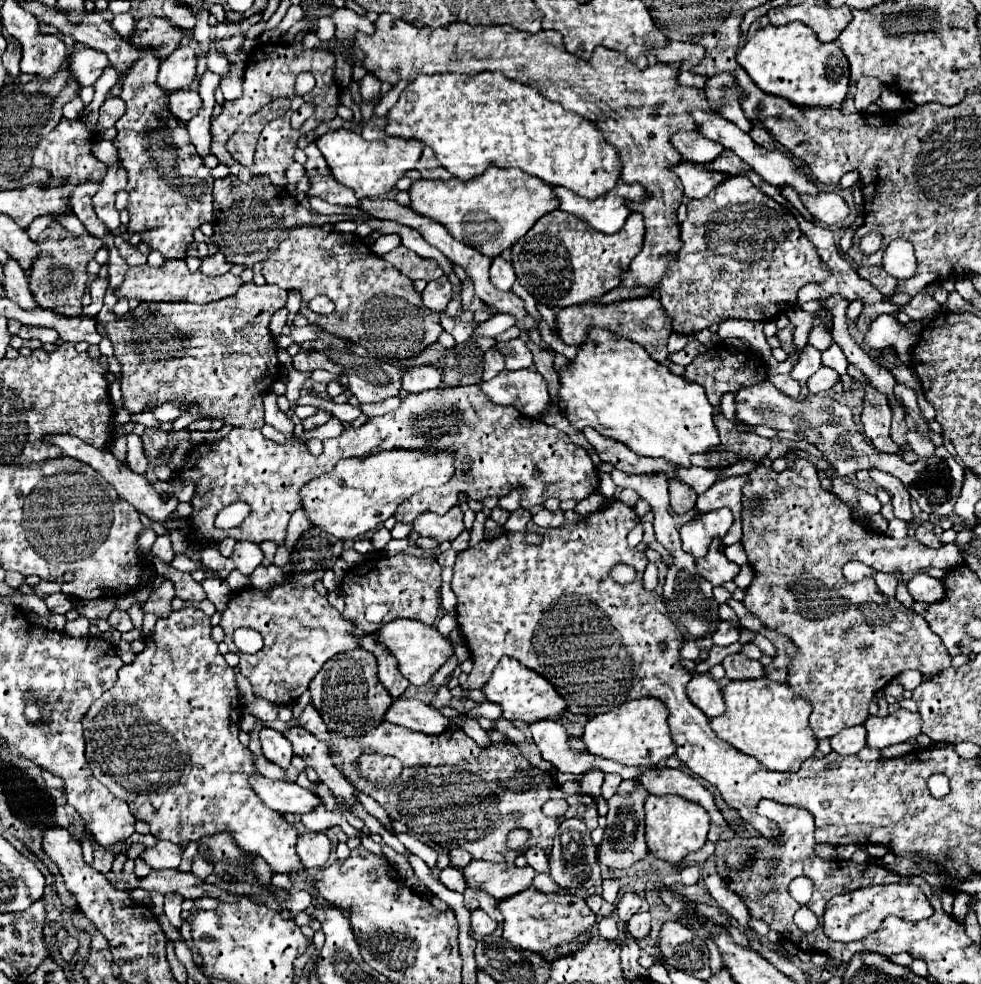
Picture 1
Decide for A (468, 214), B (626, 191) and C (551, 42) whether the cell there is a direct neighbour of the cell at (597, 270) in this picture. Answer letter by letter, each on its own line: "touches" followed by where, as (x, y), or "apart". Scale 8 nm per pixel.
A: touches (533, 225)
B: touches (591, 226)
C: touches (641, 248)

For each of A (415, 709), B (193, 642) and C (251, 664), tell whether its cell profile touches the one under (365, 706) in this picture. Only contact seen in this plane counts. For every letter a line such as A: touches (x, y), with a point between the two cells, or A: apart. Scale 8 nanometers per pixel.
A: touches (387, 710)
B: apart
C: touches (326, 661)

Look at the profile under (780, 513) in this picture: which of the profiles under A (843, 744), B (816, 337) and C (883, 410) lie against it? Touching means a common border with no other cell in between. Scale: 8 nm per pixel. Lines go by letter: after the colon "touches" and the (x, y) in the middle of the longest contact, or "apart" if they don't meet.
A: touches (845, 728)
B: apart
C: apart

